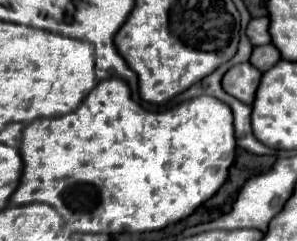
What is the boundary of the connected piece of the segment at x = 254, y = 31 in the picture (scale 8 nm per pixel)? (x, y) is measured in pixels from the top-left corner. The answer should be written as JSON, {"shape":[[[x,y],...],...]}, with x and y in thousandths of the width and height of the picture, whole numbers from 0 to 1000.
{"shape":[[[859,71],[845,79],[838,112],[832,112],[832,154],[852,187],[892,187],[912,178],[912,145],[906,145],[906,71]]]}

